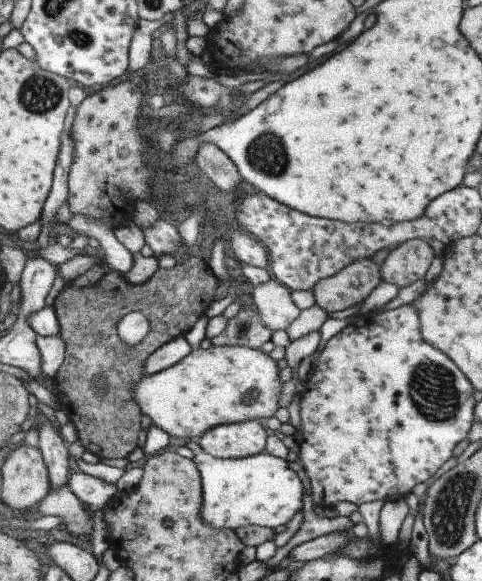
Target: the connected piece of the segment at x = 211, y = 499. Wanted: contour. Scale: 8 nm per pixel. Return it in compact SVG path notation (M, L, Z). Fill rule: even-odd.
M266 450L255 456L240 459L215 458L207 452L193 455L204 485L201 518L213 528L243 528L286 526L297 512L302 512L305 488L289 462Z

